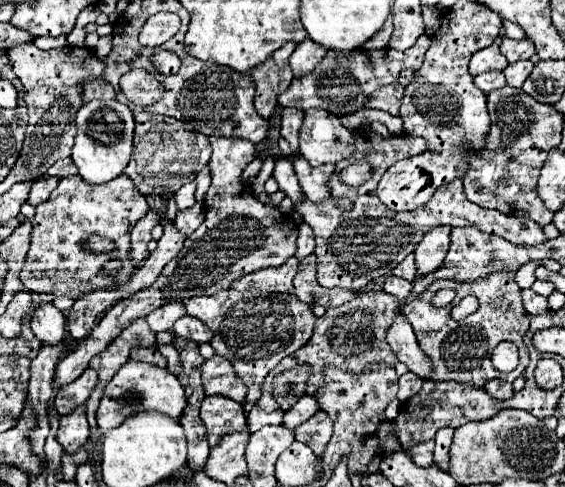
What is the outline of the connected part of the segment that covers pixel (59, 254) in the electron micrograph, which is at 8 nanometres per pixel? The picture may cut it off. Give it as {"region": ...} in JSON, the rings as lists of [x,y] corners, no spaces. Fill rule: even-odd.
{"region":[[[78,175],[60,179],[60,185],[54,189],[50,201],[36,207],[36,215],[32,219],[32,245],[20,273],[22,285],[28,291],[68,295],[76,299],[94,289],[126,281],[136,269],[128,259],[130,231],[148,211],[150,207],[146,197],[138,193],[126,175],[120,175],[106,185],[88,185]],[[90,235],[106,235],[116,241],[118,249],[104,255],[94,255],[82,247],[82,239]],[[110,259],[122,261],[122,269],[114,275],[102,271],[104,263]]]}

